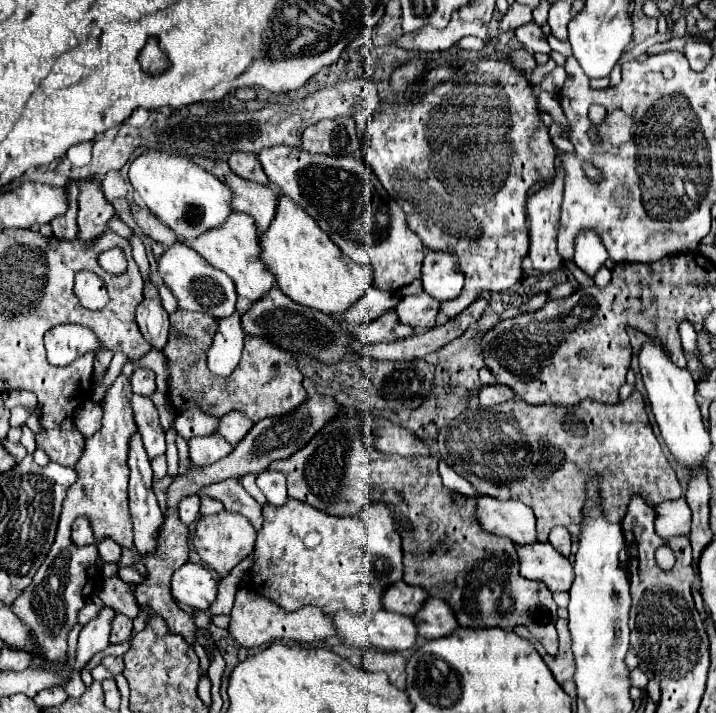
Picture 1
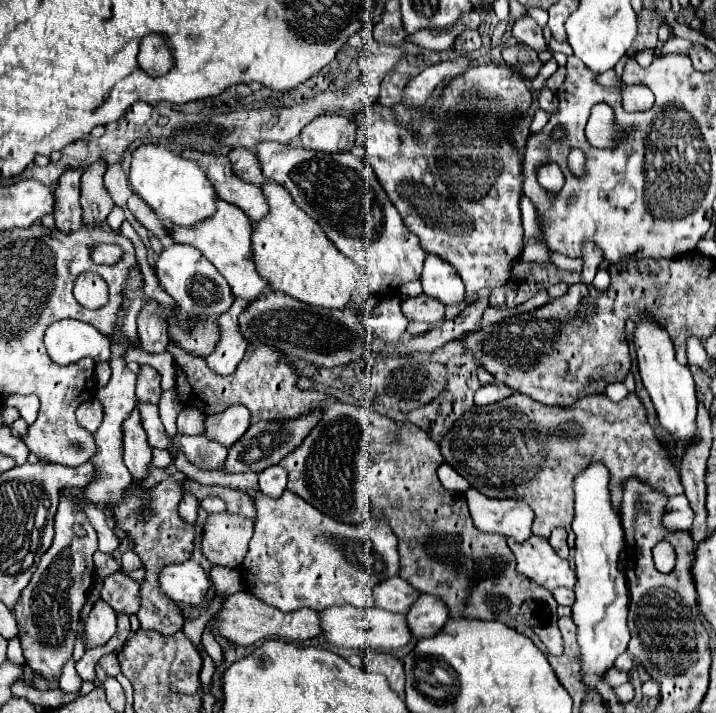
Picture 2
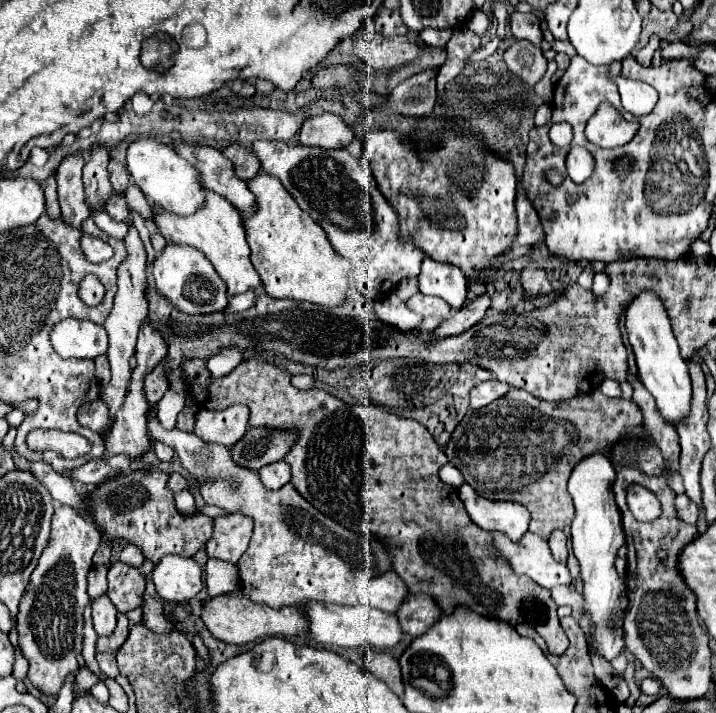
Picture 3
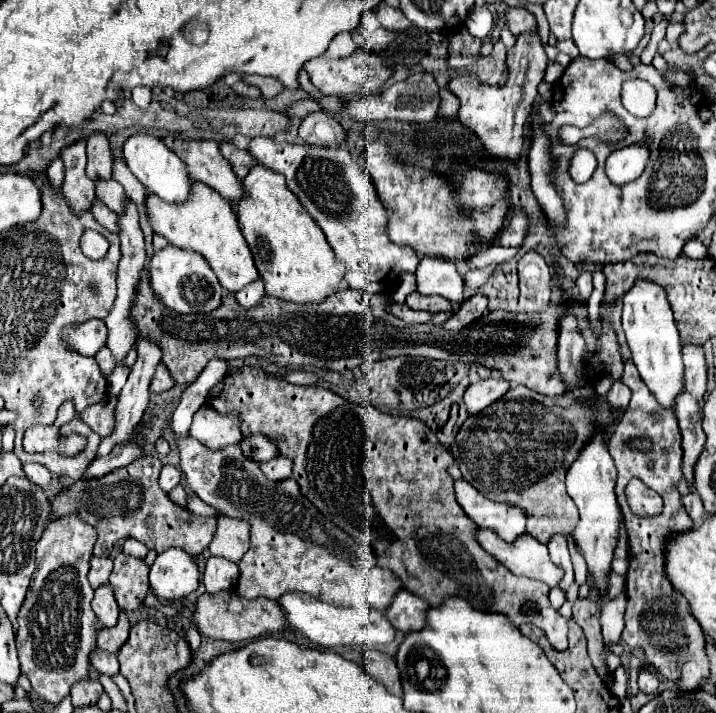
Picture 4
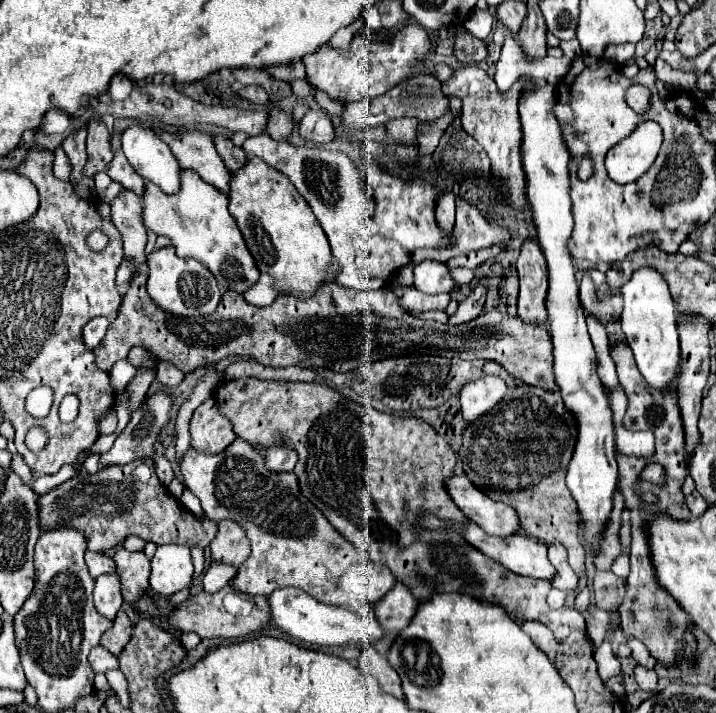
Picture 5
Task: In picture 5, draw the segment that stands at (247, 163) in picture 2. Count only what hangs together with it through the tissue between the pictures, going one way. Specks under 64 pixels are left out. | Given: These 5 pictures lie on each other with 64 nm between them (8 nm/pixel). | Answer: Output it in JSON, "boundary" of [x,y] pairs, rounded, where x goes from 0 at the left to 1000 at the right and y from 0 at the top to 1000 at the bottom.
{"boundary":[[[299,191],[299,202],[302,202],[302,210],[304,210],[307,222],[313,224],[318,241],[330,241],[330,238],[338,236],[341,227],[346,224],[344,213],[341,213],[338,208],[327,205],[324,196],[316,194],[316,191]]]}

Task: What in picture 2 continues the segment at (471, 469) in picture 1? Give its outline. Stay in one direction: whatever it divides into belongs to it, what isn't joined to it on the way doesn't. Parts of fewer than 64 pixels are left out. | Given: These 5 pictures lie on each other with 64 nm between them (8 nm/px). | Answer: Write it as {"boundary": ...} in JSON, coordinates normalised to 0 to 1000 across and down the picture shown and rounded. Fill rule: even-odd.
{"boundary":[[[715,550],[707,561],[682,567],[676,572],[659,572],[654,575],[634,597],[631,603],[617,614],[615,631],[620,645],[642,665],[648,668],[656,682],[668,682],[673,693],[682,698],[718,698],[735,704],[746,715],[746,735],[743,746],[751,752],[768,752],[768,746],[779,738],[791,741],[799,732],[802,724],[802,693],[799,693],[799,673],[804,662],[818,656],[827,645],[838,645],[849,654],[855,665],[855,704],[858,712],[866,712],[869,698],[869,673],[877,668],[891,668],[894,673],[905,676],[908,682],[930,690],[933,696],[955,693],[955,684],[950,679],[947,659],[939,654],[933,637],[927,634],[927,626],[916,614],[911,597],[902,589],[902,575],[888,553],[877,553],[866,564],[855,564],[844,553],[824,553],[810,558],[804,567],[788,572],[788,569],[760,569],[743,561],[735,553]],[[749,600],[765,600],[768,617],[774,614],[774,628],[765,634],[749,634]]]}

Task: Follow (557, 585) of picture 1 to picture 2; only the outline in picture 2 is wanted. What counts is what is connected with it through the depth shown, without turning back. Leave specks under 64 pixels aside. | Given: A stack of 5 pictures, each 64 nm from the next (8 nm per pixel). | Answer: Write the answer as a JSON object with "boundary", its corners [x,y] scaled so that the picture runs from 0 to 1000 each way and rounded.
{"boundary":[[[743,749],[732,760],[718,760],[715,755],[707,755],[707,763],[721,780],[721,799],[749,819],[765,827],[774,827],[779,822],[804,822],[804,805],[796,799],[793,785],[779,783],[763,755]]]}

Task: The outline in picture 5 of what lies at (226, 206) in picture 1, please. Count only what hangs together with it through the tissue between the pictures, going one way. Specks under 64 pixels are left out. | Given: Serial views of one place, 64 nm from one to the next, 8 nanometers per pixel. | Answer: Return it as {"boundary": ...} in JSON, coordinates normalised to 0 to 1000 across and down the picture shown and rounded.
{"boundary":[[[198,174],[176,180],[170,185],[170,213],[198,250],[221,258],[229,269],[251,264],[251,233],[215,182]]]}

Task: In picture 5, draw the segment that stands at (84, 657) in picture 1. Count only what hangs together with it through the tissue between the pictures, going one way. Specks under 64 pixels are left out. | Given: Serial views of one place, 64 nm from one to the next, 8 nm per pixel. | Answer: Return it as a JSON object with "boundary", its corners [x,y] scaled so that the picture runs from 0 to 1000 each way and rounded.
{"boundary":[[[162,799],[148,802],[145,808],[134,811],[131,825],[131,847],[140,861],[159,867],[170,850],[170,830],[168,830],[168,808]]]}

